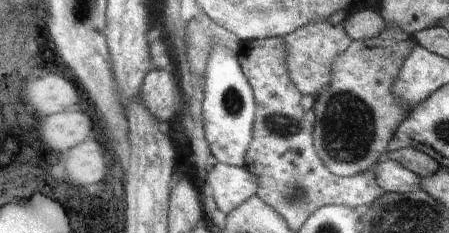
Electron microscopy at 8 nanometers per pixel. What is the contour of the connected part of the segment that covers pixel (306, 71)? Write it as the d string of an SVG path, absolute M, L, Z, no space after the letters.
M327 21L308 23L282 38L287 44L287 69L290 78L303 95L316 95L320 88L330 85L332 61L353 41L343 29L343 23L331 26Z

